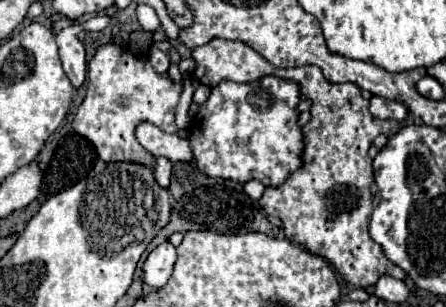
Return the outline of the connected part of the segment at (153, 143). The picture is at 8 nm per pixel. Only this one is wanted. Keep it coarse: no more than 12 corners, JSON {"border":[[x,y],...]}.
{"border":[[151,122],[135,130],[139,144],[155,158],[193,160],[187,140],[165,134]]}

